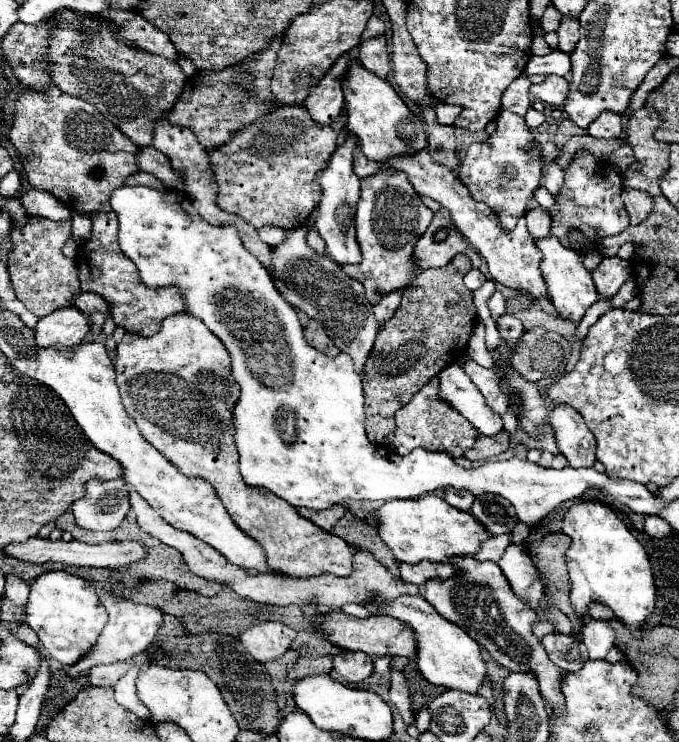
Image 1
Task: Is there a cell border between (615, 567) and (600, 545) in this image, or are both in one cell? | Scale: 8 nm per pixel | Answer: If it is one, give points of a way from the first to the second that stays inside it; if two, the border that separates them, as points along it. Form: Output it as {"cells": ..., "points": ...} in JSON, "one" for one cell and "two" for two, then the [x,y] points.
{"cells":"one","points":[[605,556]]}

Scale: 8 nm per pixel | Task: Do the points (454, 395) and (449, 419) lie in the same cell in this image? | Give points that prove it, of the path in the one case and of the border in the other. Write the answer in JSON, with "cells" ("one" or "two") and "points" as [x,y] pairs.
{"cells":"two","points":[[437,376],[439,382],[438,398],[442,402],[448,403],[449,407],[452,407],[457,413],[460,413],[477,429],[480,435]]}

